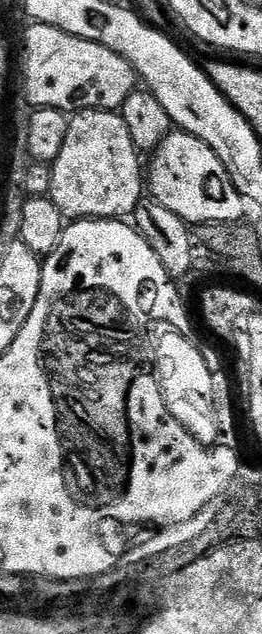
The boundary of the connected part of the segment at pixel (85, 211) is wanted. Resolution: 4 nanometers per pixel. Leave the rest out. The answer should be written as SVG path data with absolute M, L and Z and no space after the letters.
M79 110L70 119L70 128L68 137L64 141L64 149L60 149L57 159L52 163L53 175L49 196L70 221L122 219L133 216L138 204L144 199L144 163L138 160L138 154L140 154L140 148L118 111Z

